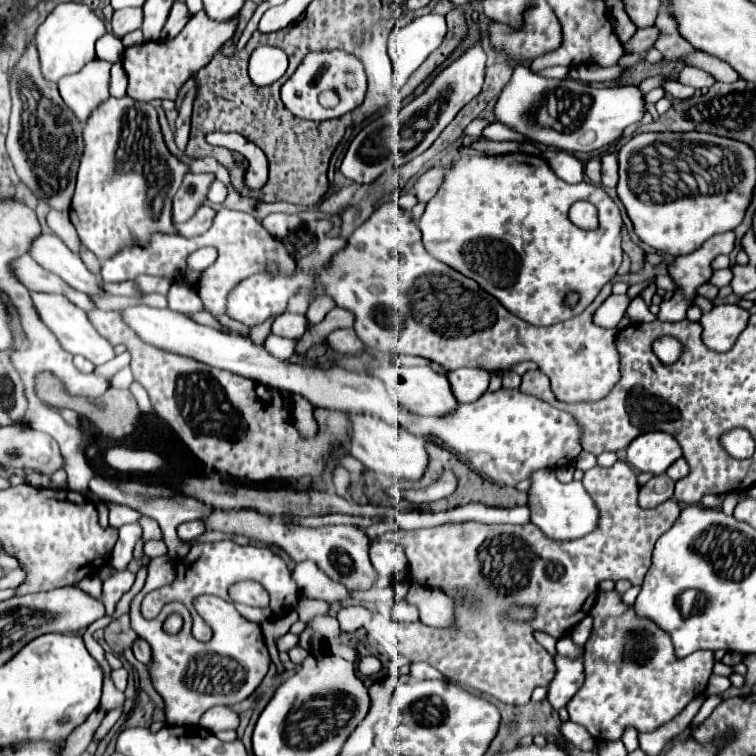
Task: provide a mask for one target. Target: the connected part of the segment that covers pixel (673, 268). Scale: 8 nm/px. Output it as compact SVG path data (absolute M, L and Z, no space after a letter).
M723 232L723 234L717 234L713 238L709 238L699 250L691 252L691 254L685 254L685 256L677 256L669 266L667 266L667 272L671 276L671 280L677 284L675 288L675 294L669 302L661 302L661 310L657 314L659 320L667 320L667 322L679 322L679 320L685 320L687 316L687 310L693 306L693 300L697 296L697 288L705 282L709 282L713 270L711 270L711 262L715 256L719 254L729 254L735 246L735 234L733 232Z

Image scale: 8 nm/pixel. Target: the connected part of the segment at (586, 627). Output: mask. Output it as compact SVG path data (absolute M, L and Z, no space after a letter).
M587 616L583 622L579 622L579 624L573 628L573 632L571 632L573 642L579 644L579 646L583 646L583 644L587 642L589 634L591 634L591 626L593 626L593 618L591 618L591 616Z

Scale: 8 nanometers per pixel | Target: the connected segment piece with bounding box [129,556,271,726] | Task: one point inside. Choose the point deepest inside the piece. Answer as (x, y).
(191, 677)

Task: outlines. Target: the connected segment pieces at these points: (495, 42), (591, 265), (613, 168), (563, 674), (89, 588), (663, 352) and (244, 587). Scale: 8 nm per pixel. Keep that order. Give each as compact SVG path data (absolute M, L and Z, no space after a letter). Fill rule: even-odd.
M547 2L541 4L533 4L525 8L523 14L523 24L519 28L513 28L511 24L505 22L497 22L491 20L489 28L487 28L487 36L489 36L489 44L497 54L505 56L505 62L511 68L517 66L529 66L535 58L557 50L563 44L563 32L561 32L561 22L555 16L555 12L551 10L551 6Z
M463 150L449 166L437 194L427 202L425 214L419 220L423 246L433 258L475 280L511 314L533 326L553 326L581 314L595 300L599 290L615 278L623 256L623 220L617 204L603 186L589 182L567 184L553 174L551 166L541 156L525 152L487 156ZM577 200L589 200L599 210L599 226L595 230L581 230L569 220L569 208ZM571 292L579 294L575 306L565 304Z
M605 154L601 156L603 168L601 168L601 176L603 176L603 186L605 188L615 188L617 186L617 154Z
M563 656L555 658L557 674L553 678L553 684L549 684L547 700L555 710L567 706L567 702L577 694L577 690L583 686L583 662L581 660L569 660Z
M89 576L89 578L83 578L75 584L75 588L83 590L85 594L91 594L93 598L101 598L101 578L99 576Z
M661 336L653 342L653 352L664 365L671 365L680 358L683 346L674 337Z
M241 582L241 584L233 586L233 598L237 602L249 604L249 606L267 606L269 604L267 592L257 582Z

